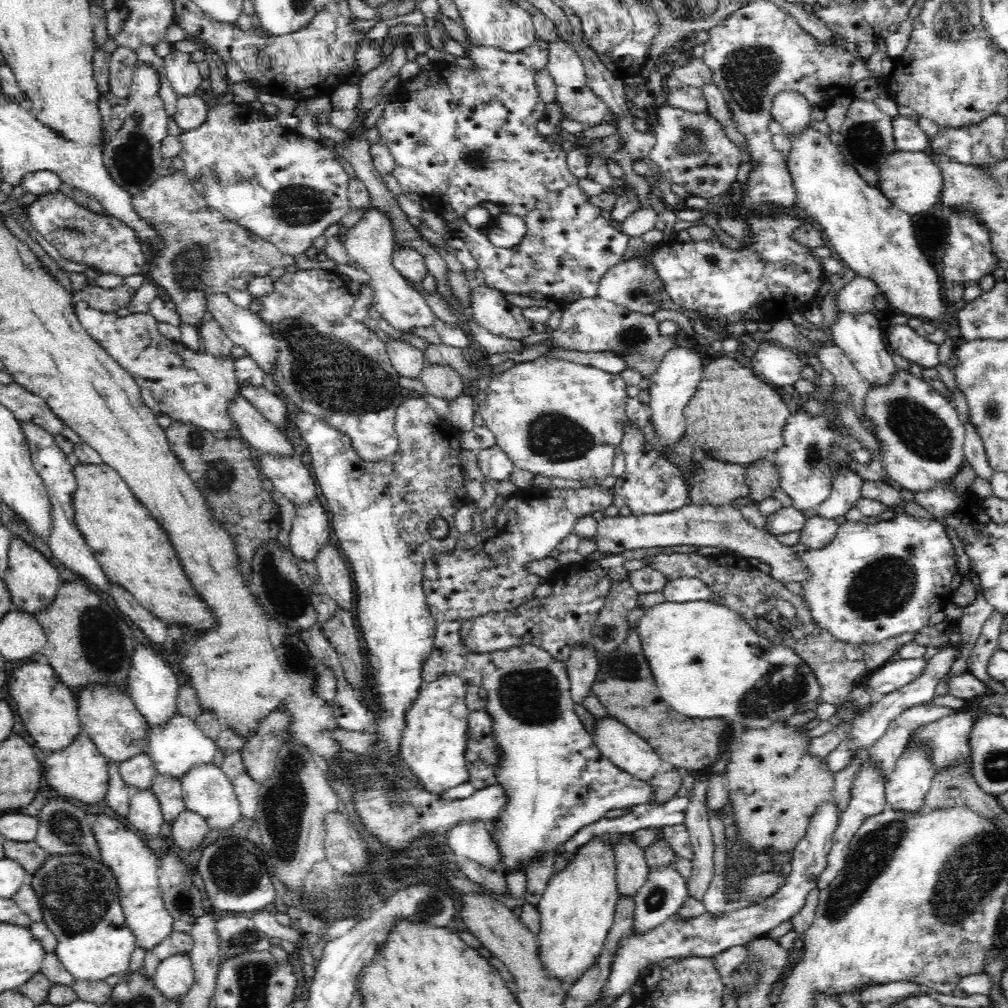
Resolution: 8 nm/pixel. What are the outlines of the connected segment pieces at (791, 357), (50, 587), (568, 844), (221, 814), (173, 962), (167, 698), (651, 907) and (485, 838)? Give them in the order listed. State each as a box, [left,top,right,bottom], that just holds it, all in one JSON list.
[[751,342,801,386],[3,535,61,615],[562,796,686,852],[181,761,241,830],[153,954,195,1000],[128,644,181,728],[632,864,688,932],[445,820,497,868]]

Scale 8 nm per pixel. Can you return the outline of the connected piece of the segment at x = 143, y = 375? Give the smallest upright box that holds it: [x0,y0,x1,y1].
[77,301,239,432]

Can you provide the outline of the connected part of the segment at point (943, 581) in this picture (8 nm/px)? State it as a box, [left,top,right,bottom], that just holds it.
[797,512,958,646]

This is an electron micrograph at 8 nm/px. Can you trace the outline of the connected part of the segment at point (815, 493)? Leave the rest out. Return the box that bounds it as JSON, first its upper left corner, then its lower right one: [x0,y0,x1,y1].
[770,401,870,510]

